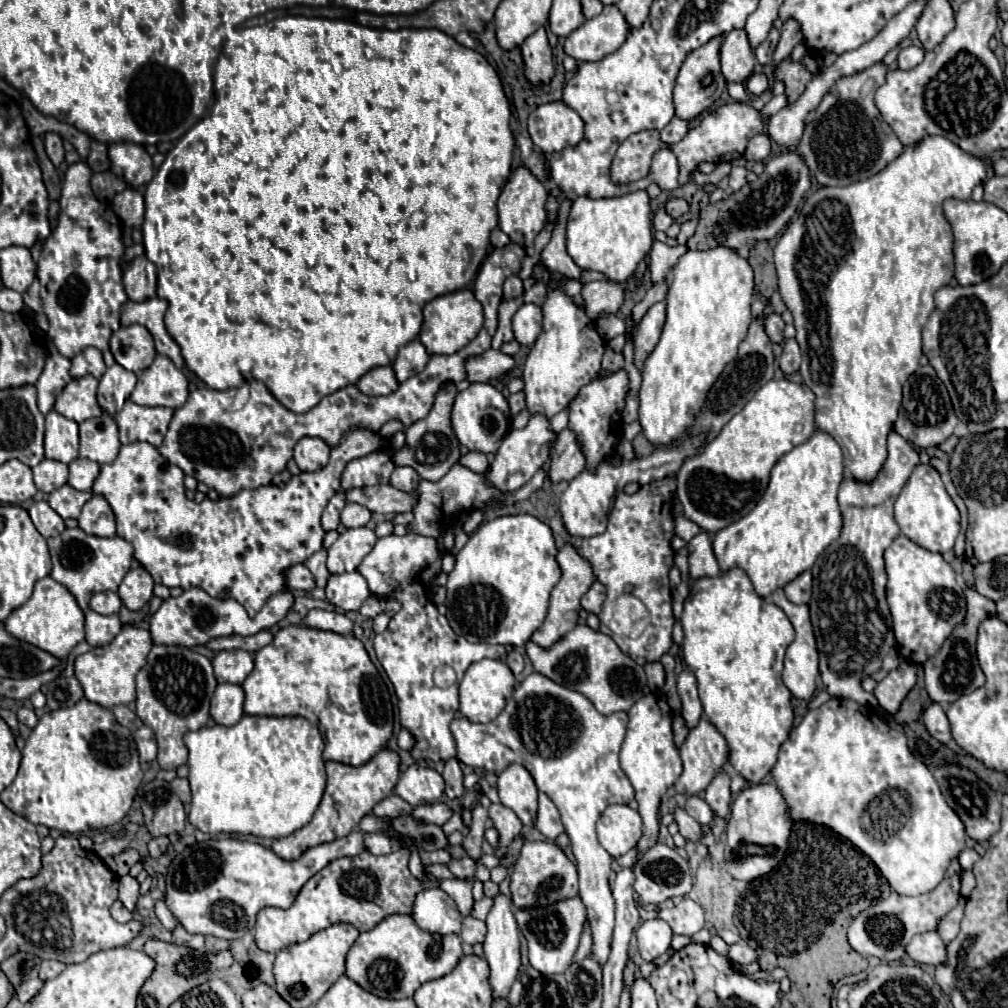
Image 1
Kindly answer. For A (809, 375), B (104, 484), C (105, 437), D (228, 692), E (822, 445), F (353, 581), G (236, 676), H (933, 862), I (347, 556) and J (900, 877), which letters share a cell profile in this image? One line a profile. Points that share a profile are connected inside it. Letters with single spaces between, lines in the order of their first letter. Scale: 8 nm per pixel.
A
B
C
D
E
F
G
H J
I

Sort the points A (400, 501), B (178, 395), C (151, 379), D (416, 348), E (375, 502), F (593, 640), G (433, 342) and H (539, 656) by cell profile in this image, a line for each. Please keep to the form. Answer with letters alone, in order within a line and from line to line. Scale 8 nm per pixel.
A E
B C
D
F H
G

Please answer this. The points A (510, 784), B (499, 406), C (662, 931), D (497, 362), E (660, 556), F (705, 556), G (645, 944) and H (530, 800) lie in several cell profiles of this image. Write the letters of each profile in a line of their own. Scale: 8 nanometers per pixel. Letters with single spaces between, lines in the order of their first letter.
A H
B
C G
D
E
F

